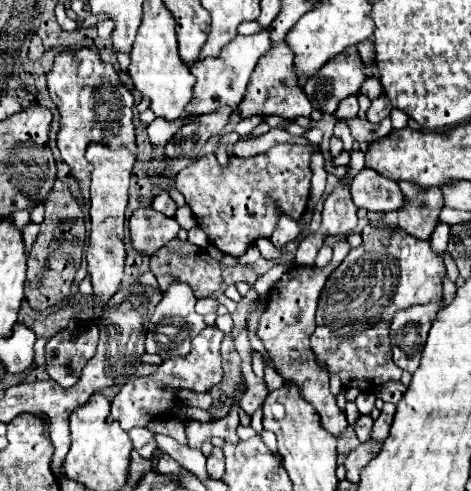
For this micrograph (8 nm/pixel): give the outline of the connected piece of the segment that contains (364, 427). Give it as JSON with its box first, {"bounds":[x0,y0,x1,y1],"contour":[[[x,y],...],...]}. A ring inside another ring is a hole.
{"bounds":[354,416,372,442],"contour":[[[360,416],[358,422],[354,424],[354,430],[356,430],[356,436],[360,442],[366,442],[370,440],[370,430],[372,430],[372,418],[370,416]]]}

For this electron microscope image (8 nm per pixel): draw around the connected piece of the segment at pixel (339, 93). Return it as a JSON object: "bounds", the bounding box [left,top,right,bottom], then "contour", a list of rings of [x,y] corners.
{"bounds":[304,46,366,114],"contour":[[[356,46],[346,48],[342,54],[328,60],[306,84],[304,92],[312,106],[320,112],[334,114],[340,100],[358,94],[366,76],[362,74],[362,62]]]}

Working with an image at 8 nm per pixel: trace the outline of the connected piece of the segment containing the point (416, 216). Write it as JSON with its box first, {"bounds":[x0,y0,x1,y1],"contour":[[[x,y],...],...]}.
{"bounds":[398,182,444,240],"contour":[[[400,182],[400,188],[408,198],[406,208],[398,210],[400,228],[418,240],[430,240],[438,224],[438,214],[444,208],[442,190],[430,188],[428,192],[420,192],[410,182]]]}

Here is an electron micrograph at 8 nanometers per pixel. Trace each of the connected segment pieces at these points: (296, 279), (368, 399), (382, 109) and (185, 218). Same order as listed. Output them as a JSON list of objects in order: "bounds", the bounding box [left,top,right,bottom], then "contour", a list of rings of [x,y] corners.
[{"bounds":[256,240,350,436],"contour":[[[340,240],[340,242],[334,244],[334,258],[332,258],[332,262],[328,266],[324,266],[324,268],[294,266],[292,270],[288,270],[276,282],[276,286],[272,288],[270,298],[268,298],[268,306],[266,306],[264,314],[260,316],[258,330],[256,330],[256,336],[262,340],[266,352],[274,360],[280,376],[288,378],[288,380],[292,380],[294,384],[300,386],[302,396],[318,410],[322,426],[334,436],[344,432],[348,422],[346,422],[346,414],[338,410],[336,398],[328,390],[328,374],[326,374],[326,370],[316,362],[316,358],[314,358],[314,354],[310,350],[310,336],[314,334],[314,328],[316,328],[314,316],[316,316],[318,296],[320,296],[328,276],[346,258],[348,250],[350,250],[350,244],[346,240]]]},{"bounds":[356,392,376,414],"contour":[[[360,392],[360,396],[356,398],[356,406],[358,406],[360,414],[370,414],[374,410],[374,400],[376,400],[376,396],[372,392]]]},{"bounds":[366,94,392,122],"contour":[[[382,94],[382,96],[378,96],[378,100],[374,100],[370,104],[370,108],[366,110],[366,118],[370,122],[380,122],[380,120],[384,120],[390,114],[390,110],[392,110],[392,104],[390,104],[388,96]]]},{"bounds":[176,206,196,230],"contour":[[[182,206],[182,208],[178,208],[178,212],[176,212],[176,220],[178,220],[180,228],[184,228],[184,230],[190,230],[190,226],[196,226],[196,220],[194,220],[194,216],[192,216],[190,206]]]}]

